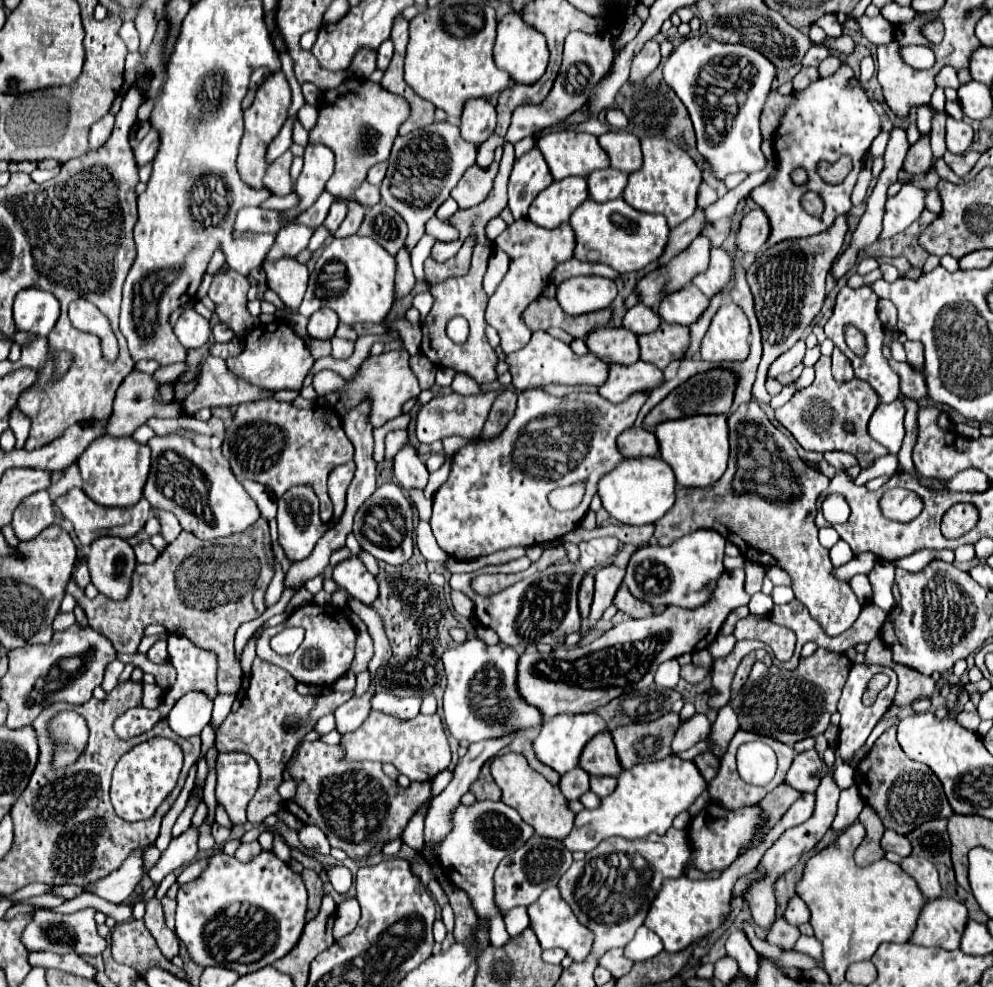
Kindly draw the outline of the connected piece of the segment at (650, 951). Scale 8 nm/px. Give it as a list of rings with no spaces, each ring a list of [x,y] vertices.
[[[645,925],[635,933],[635,937],[631,939],[631,943],[625,947],[625,957],[631,961],[641,961],[641,959],[649,959],[653,955],[657,955],[657,951],[663,951],[663,943],[661,939],[647,929]]]

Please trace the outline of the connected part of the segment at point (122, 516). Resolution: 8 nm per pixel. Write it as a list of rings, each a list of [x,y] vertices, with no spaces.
[[[71,489],[67,491],[65,495],[61,495],[59,499],[55,499],[55,507],[59,507],[61,515],[65,519],[69,519],[73,523],[73,529],[75,529],[75,535],[77,539],[81,541],[81,545],[91,545],[93,539],[97,539],[99,535],[117,535],[117,537],[133,537],[135,533],[139,533],[149,517],[149,511],[151,511],[151,505],[147,503],[147,499],[141,499],[139,503],[135,503],[133,507],[103,507],[103,505],[97,505],[93,503],[85,493],[83,489]]]

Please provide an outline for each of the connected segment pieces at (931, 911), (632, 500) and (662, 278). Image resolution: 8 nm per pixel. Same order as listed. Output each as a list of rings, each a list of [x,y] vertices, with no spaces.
[[[937,897],[923,905],[917,927],[909,941],[925,947],[959,949],[959,939],[965,923],[967,909],[963,903],[949,897]]]
[[[659,457],[623,459],[613,471],[603,475],[597,483],[597,493],[605,511],[625,525],[647,525],[661,519],[675,503],[675,475]]]
[[[699,235],[687,249],[675,255],[665,267],[647,273],[637,285],[641,303],[655,309],[665,295],[671,295],[673,291],[679,291],[681,287],[691,283],[691,279],[709,265],[709,251],[711,241]]]

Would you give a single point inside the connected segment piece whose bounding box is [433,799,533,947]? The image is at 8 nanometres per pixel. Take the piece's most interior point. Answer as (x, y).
(484, 832)

